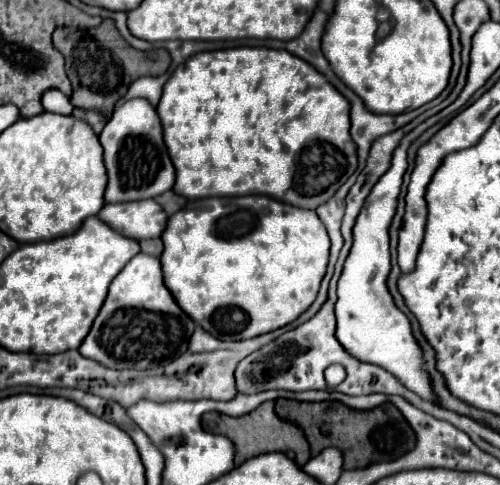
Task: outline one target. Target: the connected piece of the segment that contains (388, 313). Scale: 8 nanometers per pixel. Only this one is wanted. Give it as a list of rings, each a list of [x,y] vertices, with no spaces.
[[[460,94],[446,110],[442,110],[440,114],[428,118],[426,122],[422,122],[418,128],[414,128],[412,132],[408,132],[404,136],[404,140],[400,142],[400,146],[394,152],[392,158],[392,166],[390,170],[378,180],[378,184],[372,188],[372,192],[368,194],[368,200],[356,220],[354,226],[354,244],[352,250],[348,254],[348,260],[344,262],[344,270],[342,276],[338,280],[338,302],[336,302],[336,320],[338,320],[338,328],[336,328],[336,336],[338,342],[348,348],[348,352],[368,364],[376,364],[388,372],[392,372],[404,386],[408,386],[412,392],[416,392],[420,398],[440,404],[434,386],[432,386],[432,378],[426,372],[426,362],[424,362],[424,352],[420,348],[420,344],[416,342],[414,334],[412,334],[412,326],[408,316],[396,308],[392,294],[388,292],[386,280],[390,274],[390,242],[388,242],[388,228],[392,222],[392,216],[396,212],[396,200],[400,194],[400,186],[402,186],[402,178],[406,172],[406,150],[408,146],[430,126],[434,126],[440,118],[450,116],[452,112],[460,110],[466,102],[468,102],[468,94]]]

